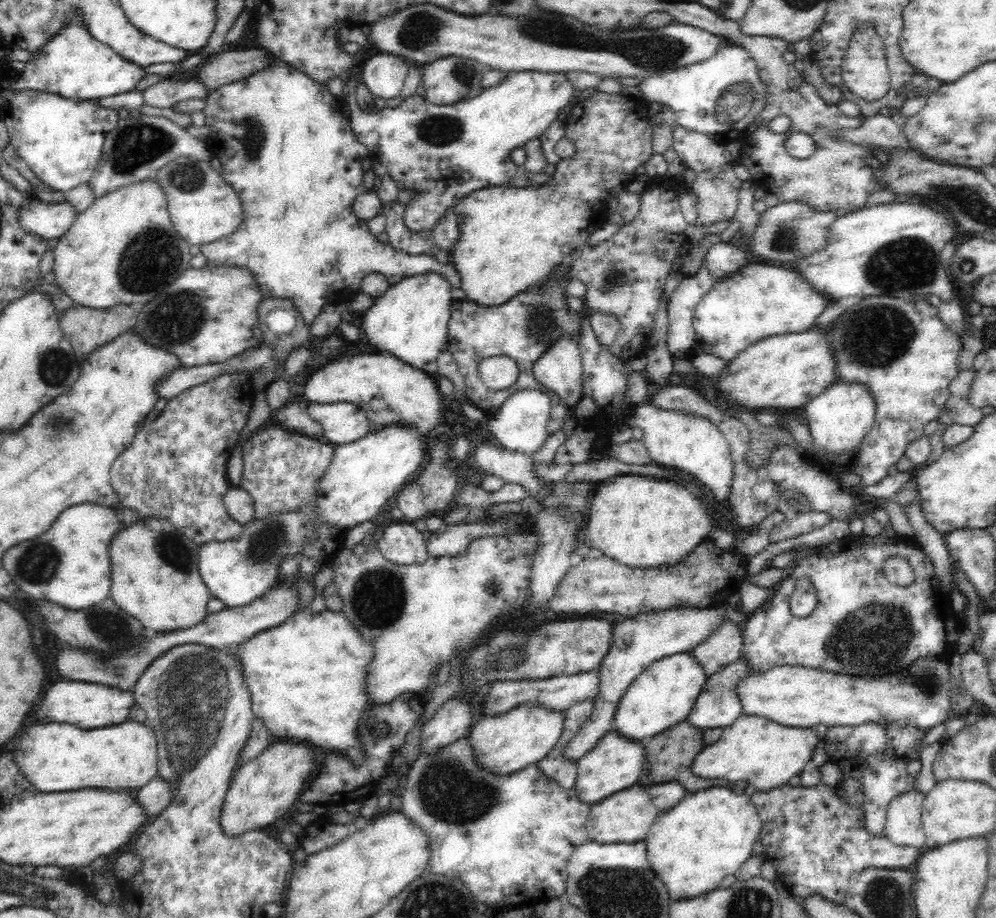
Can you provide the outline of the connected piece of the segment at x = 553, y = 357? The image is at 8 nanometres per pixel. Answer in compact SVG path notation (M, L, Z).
M568 335L554 339L546 352L533 364L538 382L554 391L568 408L573 409L583 394L583 366L579 343Z

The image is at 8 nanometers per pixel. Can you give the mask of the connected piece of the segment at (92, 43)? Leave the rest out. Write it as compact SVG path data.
M76 11L42 50L32 52L33 58L25 63L20 77L12 81L14 91L39 91L58 94L64 99L96 101L136 89L145 76L144 67L128 61L112 47L96 40L83 20L82 11Z

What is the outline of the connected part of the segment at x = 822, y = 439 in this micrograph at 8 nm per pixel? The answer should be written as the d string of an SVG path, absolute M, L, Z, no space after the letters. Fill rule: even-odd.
M836 380L828 388L825 388L824 392L809 399L804 406L802 417L808 425L815 450L809 456L812 456L814 461L818 460L823 463L821 456L824 453L832 453L834 457L837 457L842 453L856 450L862 439L874 426L875 412L876 403L866 385Z

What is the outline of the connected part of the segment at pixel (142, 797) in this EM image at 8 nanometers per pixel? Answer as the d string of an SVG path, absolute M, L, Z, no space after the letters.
M156 775L135 792L136 801L142 805L148 818L158 816L164 808L171 806L172 789L170 788L172 788L170 781Z

